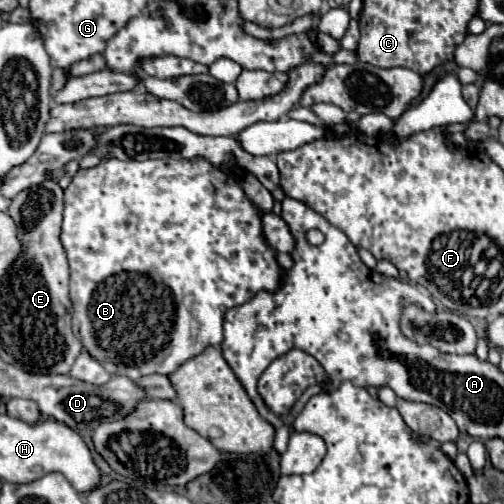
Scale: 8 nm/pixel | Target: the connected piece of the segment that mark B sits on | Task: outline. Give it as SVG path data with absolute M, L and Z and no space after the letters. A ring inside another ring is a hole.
M164 158L164 160L102 160L96 168L78 170L72 178L70 186L64 190L64 222L62 222L62 234L60 234L62 246L68 256L70 264L70 300L72 300L72 326L76 336L80 336L80 342L84 350L98 360L110 374L126 376L132 380L138 380L148 374L172 374L176 372L184 362L192 360L194 356L202 354L208 346L220 346L224 340L224 314L236 306L234 292L236 288L248 288L250 296L254 296L260 290L274 292L282 286L284 276L282 268L276 260L276 250L268 244L268 240L262 234L262 216L256 204L248 200L244 194L240 180L206 162L204 158Z

